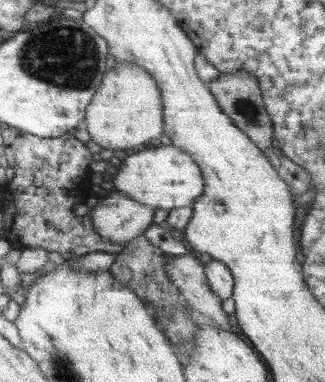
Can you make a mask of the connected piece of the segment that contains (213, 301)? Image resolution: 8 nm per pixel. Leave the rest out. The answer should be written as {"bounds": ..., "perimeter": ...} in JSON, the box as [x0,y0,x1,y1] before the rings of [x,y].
{"bounds":[166,251,238,331],"perimeter":[[[193,251],[172,255],[166,262],[166,272],[194,311],[213,319],[225,330],[238,331],[234,317],[225,314],[223,310],[222,298],[211,290],[206,266],[201,264]]]}

